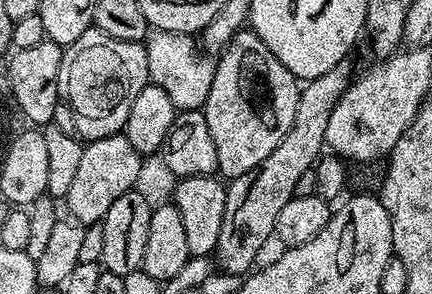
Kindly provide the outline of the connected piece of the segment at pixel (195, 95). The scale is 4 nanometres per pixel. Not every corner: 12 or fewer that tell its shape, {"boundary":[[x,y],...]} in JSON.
{"boundary":[[155,31],[149,83],[201,109],[215,61],[185,32]]}

